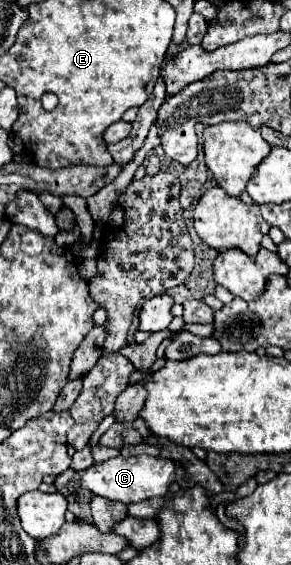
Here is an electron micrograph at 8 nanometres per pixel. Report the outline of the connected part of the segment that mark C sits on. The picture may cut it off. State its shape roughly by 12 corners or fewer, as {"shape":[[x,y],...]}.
{"shape":[[150,455],[92,463],[80,487],[124,505],[168,493],[174,463]]}

